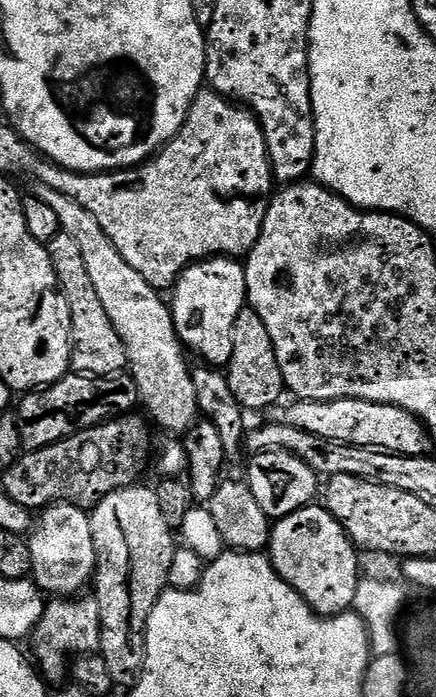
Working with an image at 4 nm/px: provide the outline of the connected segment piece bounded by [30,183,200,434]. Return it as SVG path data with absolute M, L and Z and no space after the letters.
M33 183L31 187L31 195L42 198L42 202L47 202L58 213L61 232L77 240L94 291L98 293L110 322L114 322L114 330L118 330L122 346L126 346L130 375L138 386L140 404L145 408L147 419L157 429L165 428L168 434L187 432L195 426L200 407L196 404L189 357L180 342L180 335L176 333L172 310L165 297L163 300L160 297L163 295L152 288L150 282L146 282L146 278L142 278L142 274L138 274L138 270L118 254L118 250L114 250L114 242L106 238L106 230L102 230L98 221L82 210L74 198L66 198L66 194L58 194L58 190L50 190L50 186L45 184Z

